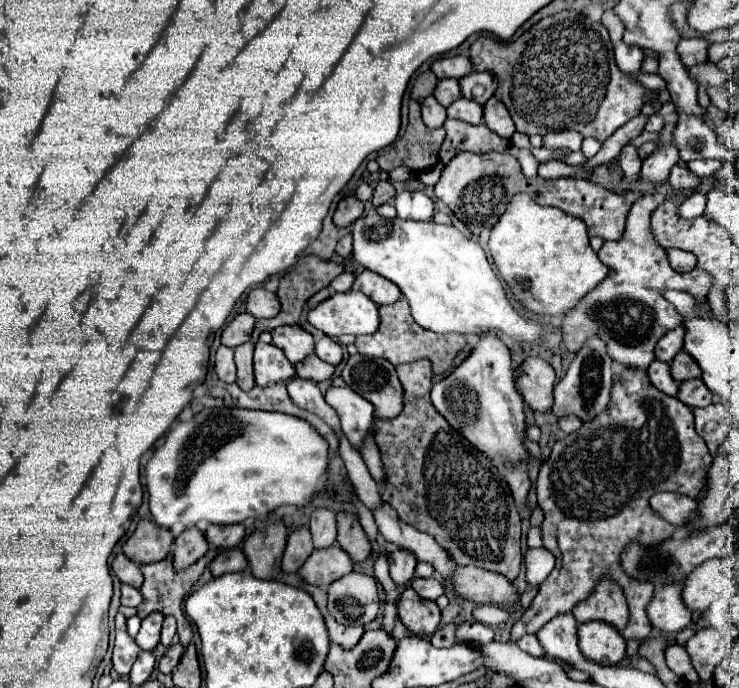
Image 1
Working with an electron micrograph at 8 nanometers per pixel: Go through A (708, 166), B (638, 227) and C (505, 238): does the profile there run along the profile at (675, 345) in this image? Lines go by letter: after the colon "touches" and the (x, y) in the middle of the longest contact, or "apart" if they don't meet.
A: apart
B: touches (660, 338)
C: apart

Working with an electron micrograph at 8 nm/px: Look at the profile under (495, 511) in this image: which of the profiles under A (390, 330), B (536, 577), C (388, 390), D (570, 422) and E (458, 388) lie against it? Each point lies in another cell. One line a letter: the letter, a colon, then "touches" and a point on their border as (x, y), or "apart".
A: touches (418, 360)
B: touches (522, 559)
C: touches (402, 395)
D: apart
E: touches (460, 432)

